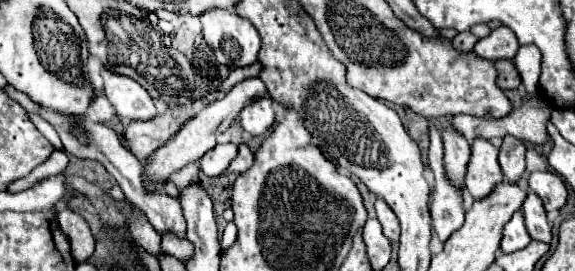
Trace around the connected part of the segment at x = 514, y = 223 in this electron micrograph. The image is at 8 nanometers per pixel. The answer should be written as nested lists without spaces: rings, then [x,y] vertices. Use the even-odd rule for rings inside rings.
[[[516,210],[514,216],[510,218],[510,222],[504,226],[500,248],[502,248],[502,252],[510,254],[510,252],[526,248],[530,242],[532,242],[532,238],[524,226],[524,214],[522,214],[522,210]]]

